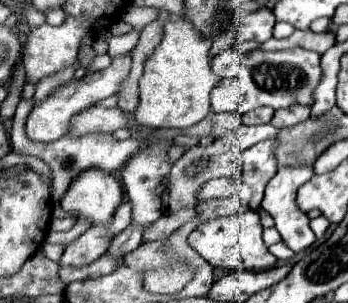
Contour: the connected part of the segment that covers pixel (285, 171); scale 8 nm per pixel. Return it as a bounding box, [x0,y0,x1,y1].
[261,166,317,254]

